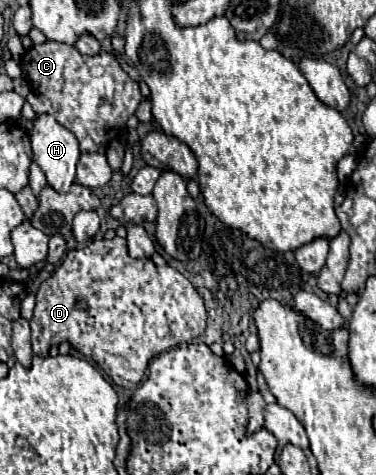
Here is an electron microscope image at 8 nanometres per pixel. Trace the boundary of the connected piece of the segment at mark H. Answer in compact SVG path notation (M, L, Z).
M39 115L33 121L33 129L29 131L29 139L31 139L31 147L33 147L33 157L35 157L37 165L41 167L41 171L45 173L47 183L55 191L67 193L69 187L73 185L75 165L79 161L79 141L77 141L77 137L71 131L67 131L63 125L59 125L53 115Z

